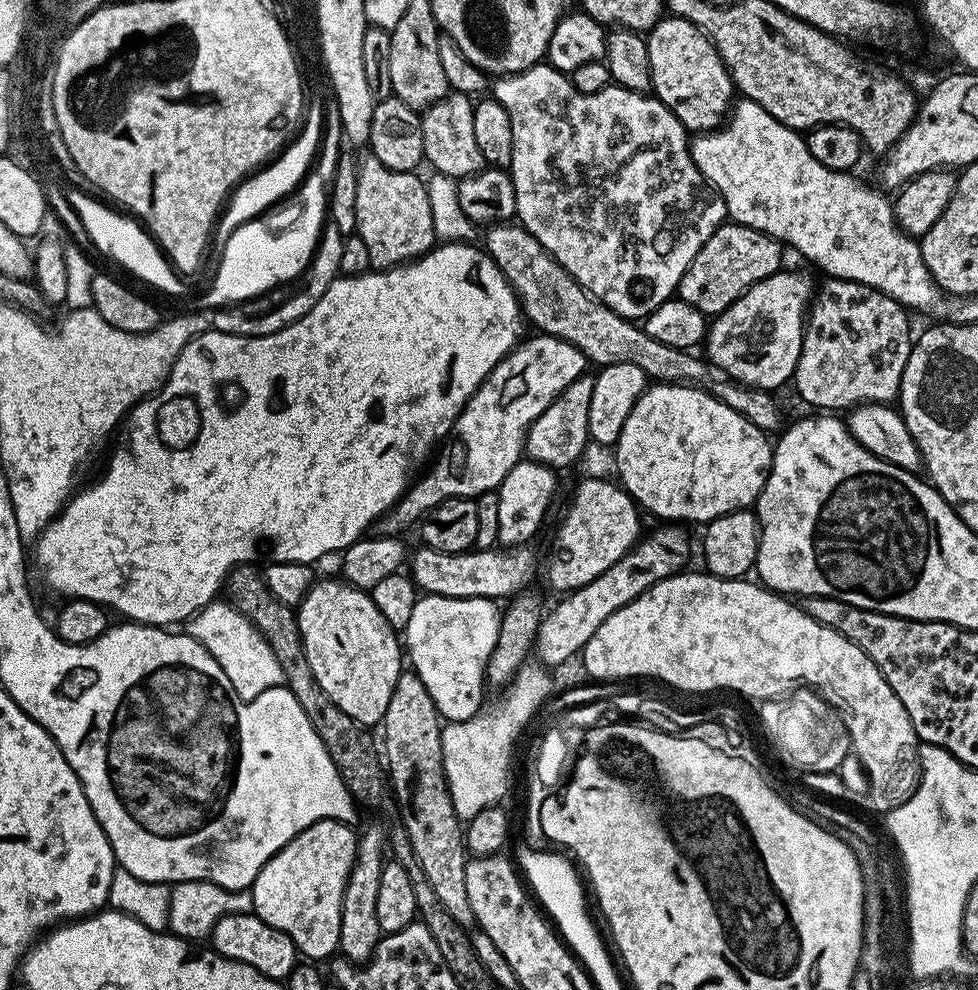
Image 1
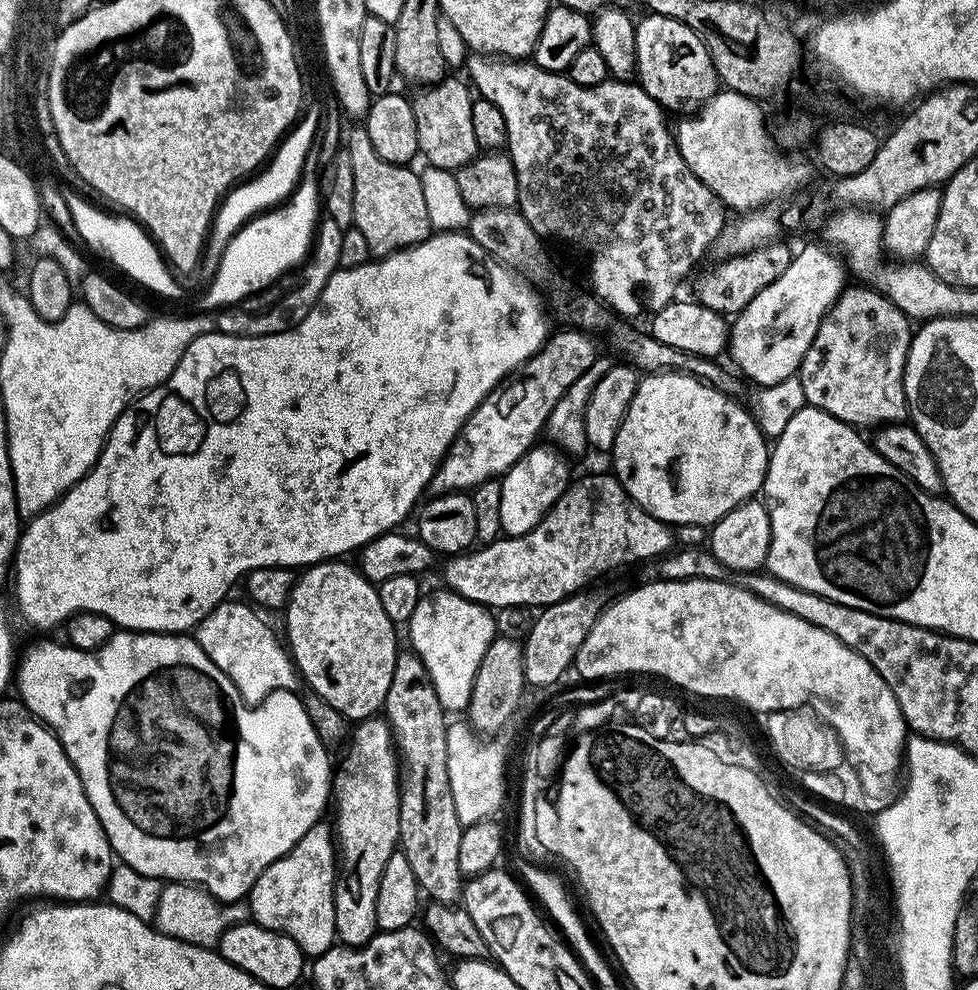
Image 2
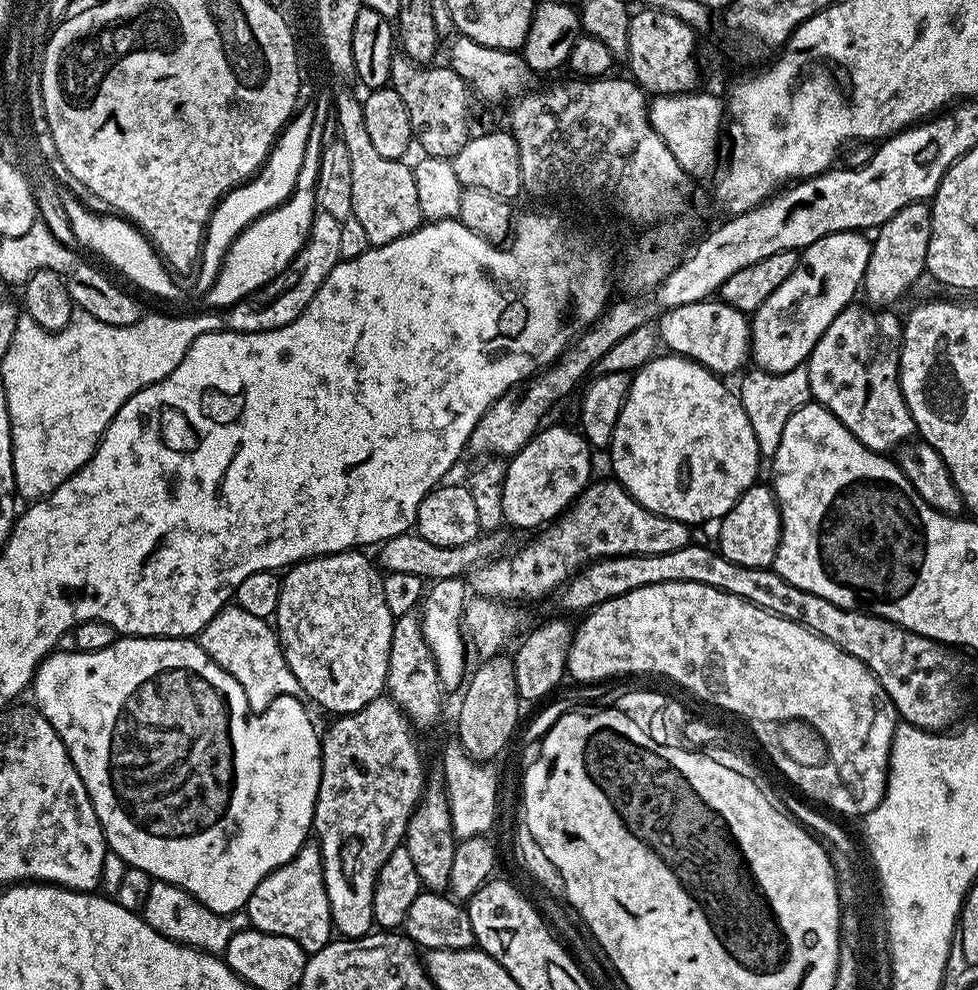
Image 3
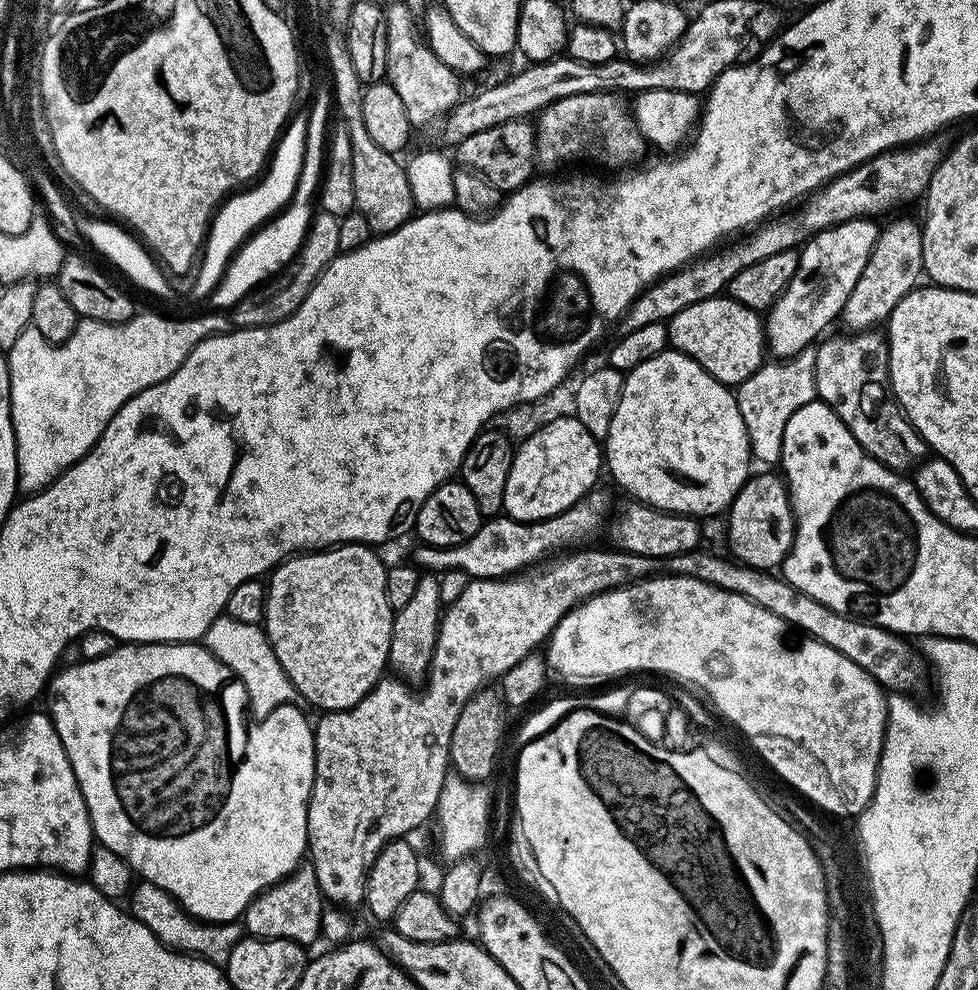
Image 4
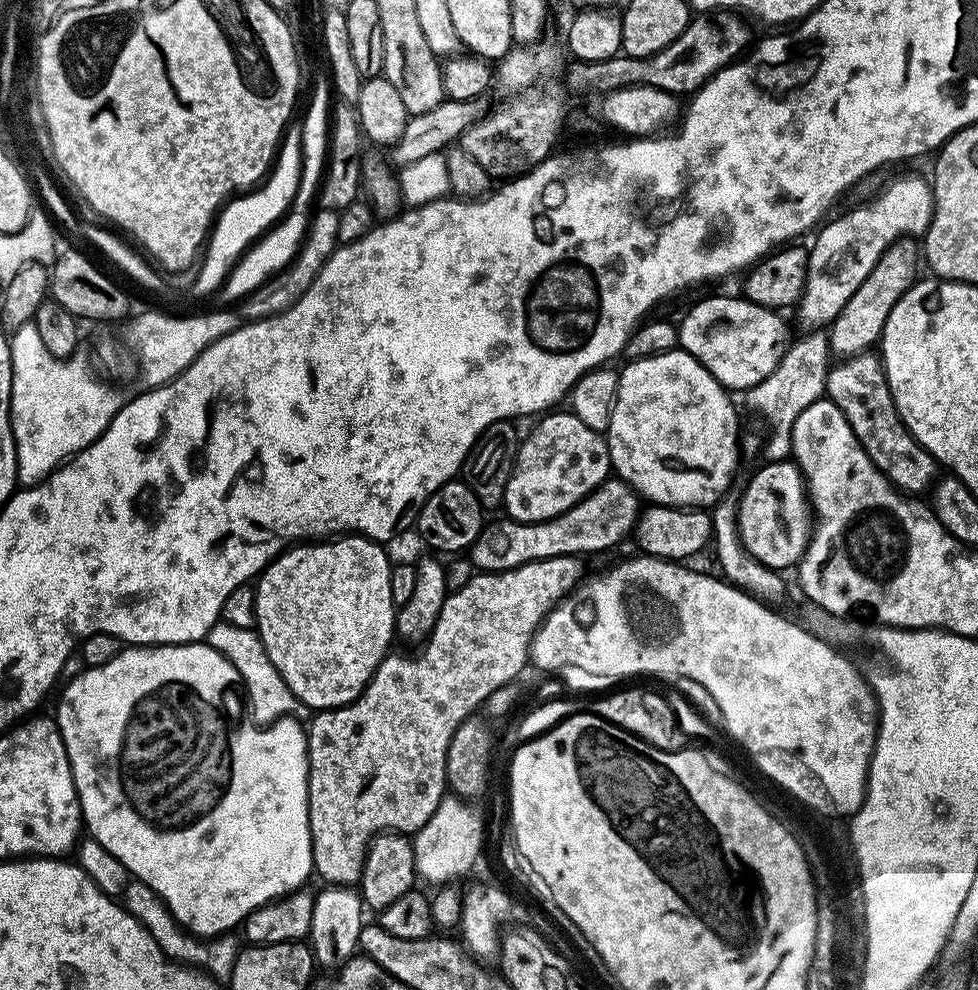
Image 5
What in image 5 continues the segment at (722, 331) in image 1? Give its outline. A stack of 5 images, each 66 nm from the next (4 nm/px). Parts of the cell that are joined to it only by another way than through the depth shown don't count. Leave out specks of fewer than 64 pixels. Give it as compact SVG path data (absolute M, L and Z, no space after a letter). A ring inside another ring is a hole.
M900 176L897 180L890 181L873 200L866 201L861 208L852 208L849 212L842 213L837 220L831 220L829 219L815 233L816 241L808 248L806 282L798 305L800 320L808 330L831 325L832 320L842 310L842 306L850 302L850 294L854 294L854 290L858 290L858 286L866 282L866 274L874 270L878 258L882 258L882 254L891 244L901 238L923 237L924 231L932 221L932 185L925 177L923 180L920 176Z

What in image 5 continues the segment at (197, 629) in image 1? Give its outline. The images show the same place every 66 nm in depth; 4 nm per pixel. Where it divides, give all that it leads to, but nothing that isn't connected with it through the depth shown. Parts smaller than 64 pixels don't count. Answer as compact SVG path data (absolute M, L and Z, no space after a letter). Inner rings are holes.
M218 622L208 632L206 642L212 648L218 649L238 670L246 693L251 719L257 725L267 726L275 720L288 717L299 720L303 724L311 721L314 715L313 709L294 695L286 686L286 682L282 681L282 676L278 674L278 670L270 662L269 655L266 654L265 647L261 644L258 632L253 629L242 629L242 627L234 627L234 625L225 622Z

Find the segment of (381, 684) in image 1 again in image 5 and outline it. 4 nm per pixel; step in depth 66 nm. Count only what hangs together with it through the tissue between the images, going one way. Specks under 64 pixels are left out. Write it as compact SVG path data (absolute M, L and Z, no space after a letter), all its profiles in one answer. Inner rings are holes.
M340 534L335 538L321 539L319 542L301 542L289 548L288 551L280 553L276 559L268 563L255 581L255 631L259 633L261 644L265 647L270 662L278 670L278 674L282 676L282 681L286 682L286 686L294 695L313 710L341 708L344 704L350 703L351 700L357 700L360 697L360 691L368 685L368 679L375 674L380 661L389 655L388 643L394 640L396 630L397 605L393 604L390 598L390 574L392 573L393 561L388 560L384 548L383 543L370 540L367 536L355 534Z

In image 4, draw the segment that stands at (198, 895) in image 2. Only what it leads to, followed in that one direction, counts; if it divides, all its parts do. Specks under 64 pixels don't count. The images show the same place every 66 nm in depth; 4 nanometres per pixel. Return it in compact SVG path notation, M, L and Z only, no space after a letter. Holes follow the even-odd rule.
M140 880L133 883L130 893L130 915L142 926L146 926L163 942L167 948L175 952L183 952L189 956L199 956L212 964L227 965L230 950L238 946L240 940L245 939L246 929L240 920L231 920L225 924L208 924L205 920L196 920L182 907L166 890L154 886L154 882Z

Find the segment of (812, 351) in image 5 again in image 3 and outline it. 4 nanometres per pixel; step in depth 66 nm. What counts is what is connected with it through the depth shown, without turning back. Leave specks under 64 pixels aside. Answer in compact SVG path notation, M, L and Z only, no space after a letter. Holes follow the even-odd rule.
M805 365L780 373L764 372L757 368L751 371L743 378L740 388L738 387L738 395L746 416L750 420L751 429L754 430L760 454L771 458L777 452L782 432L785 430L790 415L811 401L809 374Z

